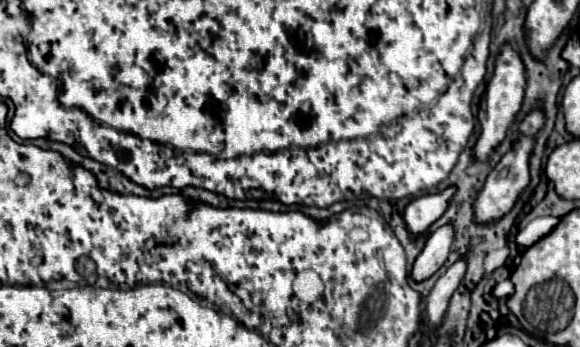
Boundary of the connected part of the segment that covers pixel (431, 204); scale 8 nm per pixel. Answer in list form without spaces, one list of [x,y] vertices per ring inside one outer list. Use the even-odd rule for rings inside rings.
[[[448,186],[436,194],[426,194],[412,200],[404,210],[404,224],[410,238],[422,236],[450,206],[452,196],[456,194],[456,186]]]

